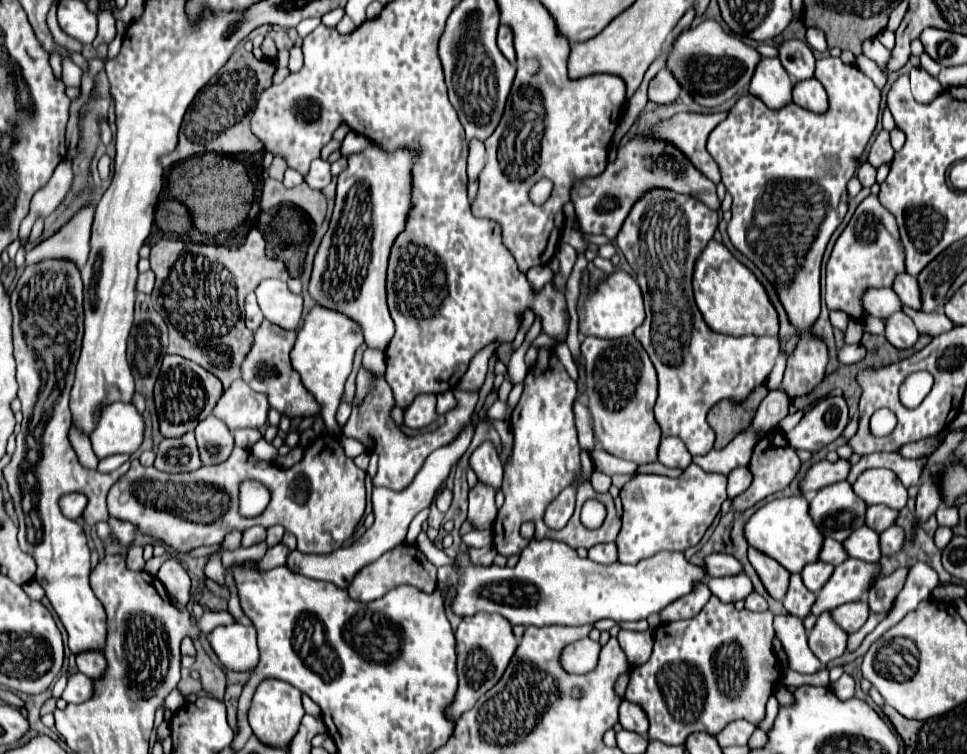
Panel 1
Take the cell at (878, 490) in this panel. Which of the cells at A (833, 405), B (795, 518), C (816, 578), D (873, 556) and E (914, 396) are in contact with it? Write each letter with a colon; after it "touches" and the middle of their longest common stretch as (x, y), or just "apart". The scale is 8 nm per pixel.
A: apart
B: apart
C: apart
D: apart
E: apart

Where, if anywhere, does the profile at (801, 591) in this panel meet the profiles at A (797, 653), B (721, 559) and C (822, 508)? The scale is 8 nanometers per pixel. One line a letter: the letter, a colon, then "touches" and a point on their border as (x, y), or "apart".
A: touches (795, 616)
B: apart
C: apart

